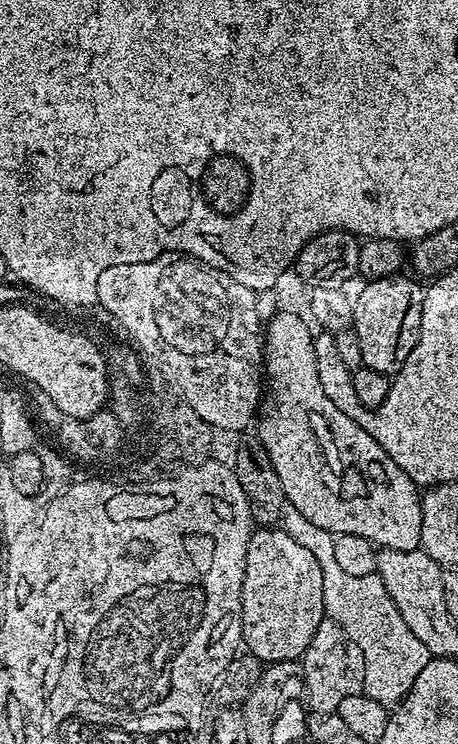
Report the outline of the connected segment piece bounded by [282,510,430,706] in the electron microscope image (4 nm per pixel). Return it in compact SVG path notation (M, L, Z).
M291 510L285 511L282 517L282 527L302 546L311 548L320 564L324 579L324 611L327 619L336 623L344 635L352 641L360 653L364 669L363 695L374 698L374 702L385 706L395 706L404 699L406 693L412 691L418 674L428 664L430 654L410 630L398 614L392 599L380 577L343 576L336 569L332 554L332 536L326 530L315 528L302 514Z

